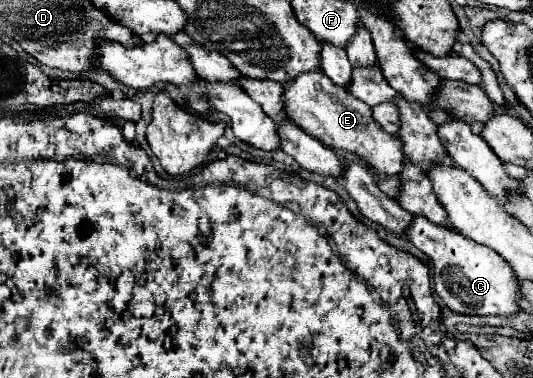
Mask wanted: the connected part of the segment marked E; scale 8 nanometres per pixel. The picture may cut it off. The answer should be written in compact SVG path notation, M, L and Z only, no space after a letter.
M306 72L298 80L290 80L284 84L284 100L288 116L310 136L320 140L324 146L332 150L346 150L356 154L374 174L398 176L404 164L402 140L392 136L380 128L380 124L372 118L372 108L354 98L324 76L324 72Z

